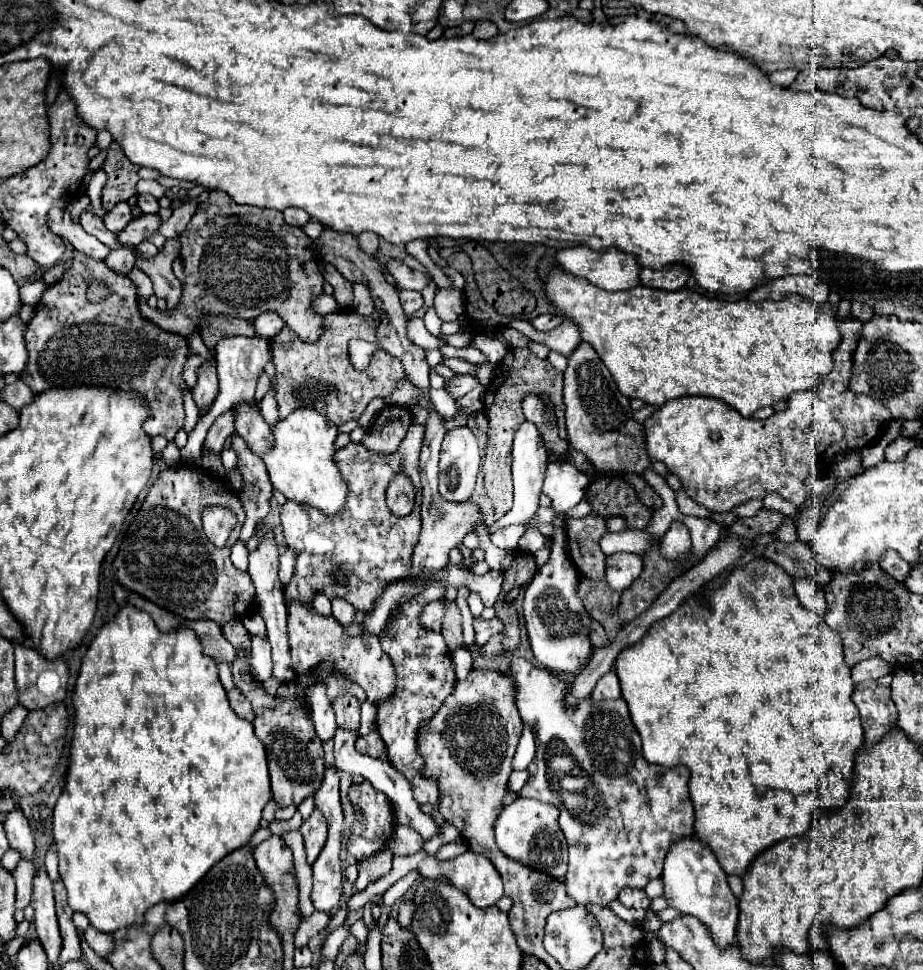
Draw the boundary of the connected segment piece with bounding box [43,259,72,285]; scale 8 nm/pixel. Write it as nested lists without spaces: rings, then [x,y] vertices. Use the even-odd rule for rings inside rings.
[[[69,259],[64,263],[54,266],[43,274],[43,280],[46,284],[52,285],[61,280],[64,272],[71,266],[72,260]]]

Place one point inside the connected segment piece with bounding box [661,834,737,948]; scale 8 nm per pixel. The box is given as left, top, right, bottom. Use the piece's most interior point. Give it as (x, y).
(691, 874)

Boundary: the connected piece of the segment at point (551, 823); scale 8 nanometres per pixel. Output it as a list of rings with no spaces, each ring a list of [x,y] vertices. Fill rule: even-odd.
[[[517,798],[507,804],[495,826],[497,846],[513,860],[523,862],[549,876],[561,878],[567,872],[567,842],[559,828],[559,808],[529,798]]]

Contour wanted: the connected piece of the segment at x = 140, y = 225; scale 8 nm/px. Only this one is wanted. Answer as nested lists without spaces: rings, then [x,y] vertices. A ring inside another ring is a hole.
[[[141,214],[133,222],[129,222],[125,232],[119,232],[117,238],[123,244],[137,246],[143,240],[147,240],[151,234],[155,234],[159,230],[159,226],[161,226],[161,216],[159,214]]]

